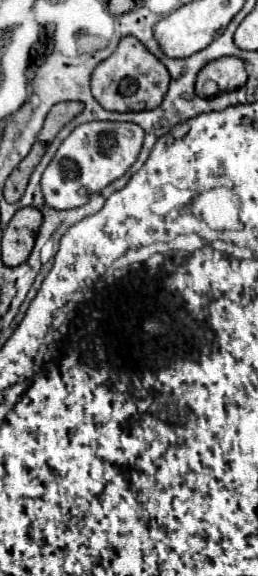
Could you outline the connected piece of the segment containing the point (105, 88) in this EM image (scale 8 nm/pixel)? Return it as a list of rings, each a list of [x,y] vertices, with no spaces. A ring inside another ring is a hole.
[[[125,37],[125,39],[121,39],[115,53],[109,59],[105,59],[103,63],[99,63],[99,67],[95,67],[95,71],[91,73],[91,93],[95,95],[95,101],[107,111],[117,111],[117,113],[149,111],[151,107],[157,107],[163,101],[169,81],[171,81],[171,77],[169,77],[167,69],[163,67],[163,63],[157,57],[153,57],[135,37]],[[125,77],[131,77],[137,81],[137,93],[131,97],[123,97],[119,93],[119,83]]]

